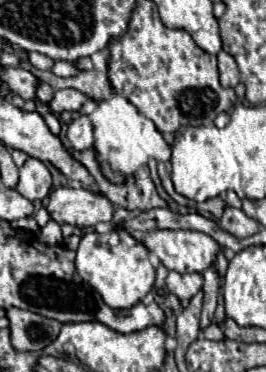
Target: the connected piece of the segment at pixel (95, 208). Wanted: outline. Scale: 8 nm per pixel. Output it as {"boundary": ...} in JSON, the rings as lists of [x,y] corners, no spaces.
{"boundary":[[[61,186],[49,194],[47,210],[59,224],[85,228],[97,222],[113,222],[115,206],[99,192]]]}

